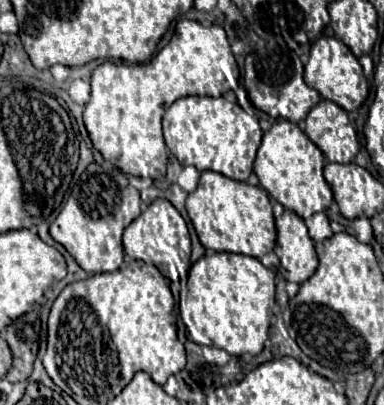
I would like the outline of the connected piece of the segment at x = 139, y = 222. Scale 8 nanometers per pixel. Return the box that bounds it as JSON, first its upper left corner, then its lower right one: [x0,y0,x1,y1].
[123,199,191,281]

